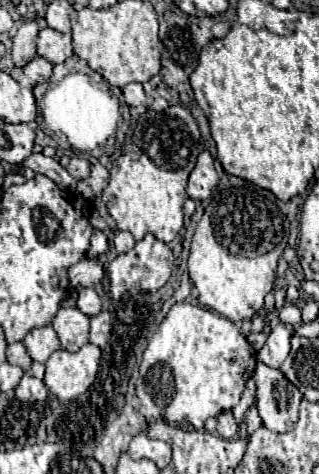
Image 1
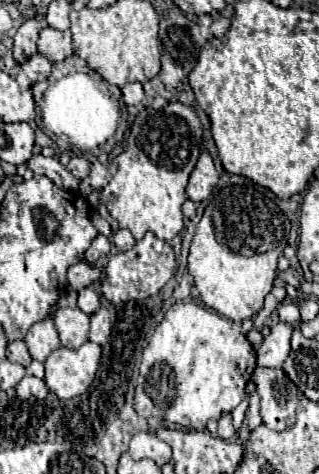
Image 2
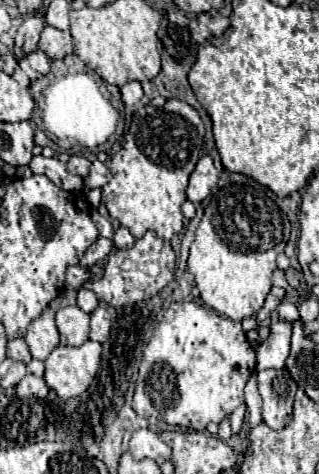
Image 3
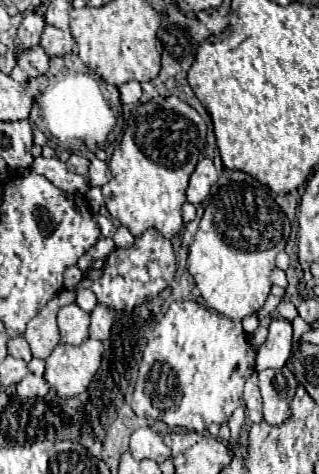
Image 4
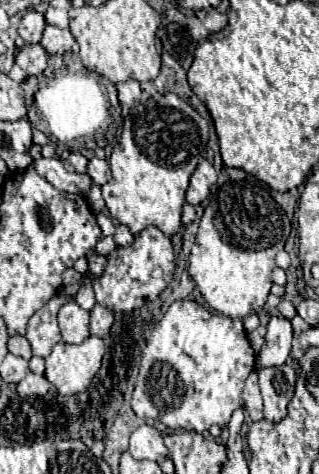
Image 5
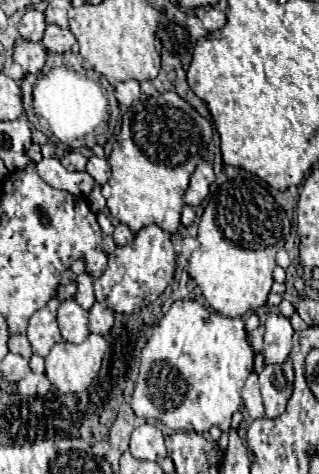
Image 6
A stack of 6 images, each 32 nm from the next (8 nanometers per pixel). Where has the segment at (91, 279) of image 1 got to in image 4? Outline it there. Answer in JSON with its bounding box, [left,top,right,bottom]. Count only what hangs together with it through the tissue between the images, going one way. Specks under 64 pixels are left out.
[64,266,86,288]

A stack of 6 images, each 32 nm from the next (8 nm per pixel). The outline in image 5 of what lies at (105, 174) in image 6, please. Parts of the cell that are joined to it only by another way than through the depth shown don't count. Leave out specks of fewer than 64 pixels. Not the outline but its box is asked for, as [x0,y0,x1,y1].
[88,158,110,186]

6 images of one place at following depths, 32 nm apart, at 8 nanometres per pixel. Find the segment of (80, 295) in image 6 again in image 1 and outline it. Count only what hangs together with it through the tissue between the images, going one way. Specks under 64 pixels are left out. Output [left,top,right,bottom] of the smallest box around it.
[78,288,102,318]

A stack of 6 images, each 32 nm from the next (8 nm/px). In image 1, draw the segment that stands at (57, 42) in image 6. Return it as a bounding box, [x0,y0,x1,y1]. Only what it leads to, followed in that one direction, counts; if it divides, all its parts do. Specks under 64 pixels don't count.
[38,28,72,64]

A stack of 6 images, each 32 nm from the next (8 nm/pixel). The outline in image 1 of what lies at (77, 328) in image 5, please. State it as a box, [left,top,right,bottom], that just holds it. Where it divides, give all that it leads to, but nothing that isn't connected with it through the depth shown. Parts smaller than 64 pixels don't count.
[52,308,90,352]

